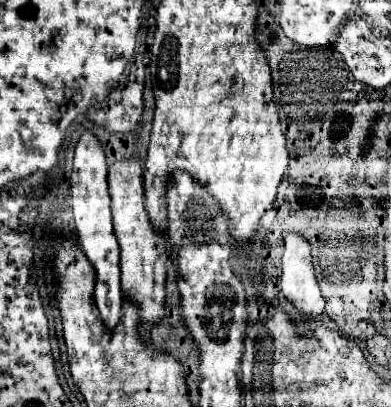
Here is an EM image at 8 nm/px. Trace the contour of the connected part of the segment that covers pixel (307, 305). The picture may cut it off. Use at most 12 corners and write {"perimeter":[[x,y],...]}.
{"perimeter":[[285,236],[279,286],[313,322],[325,300],[309,242]]}

